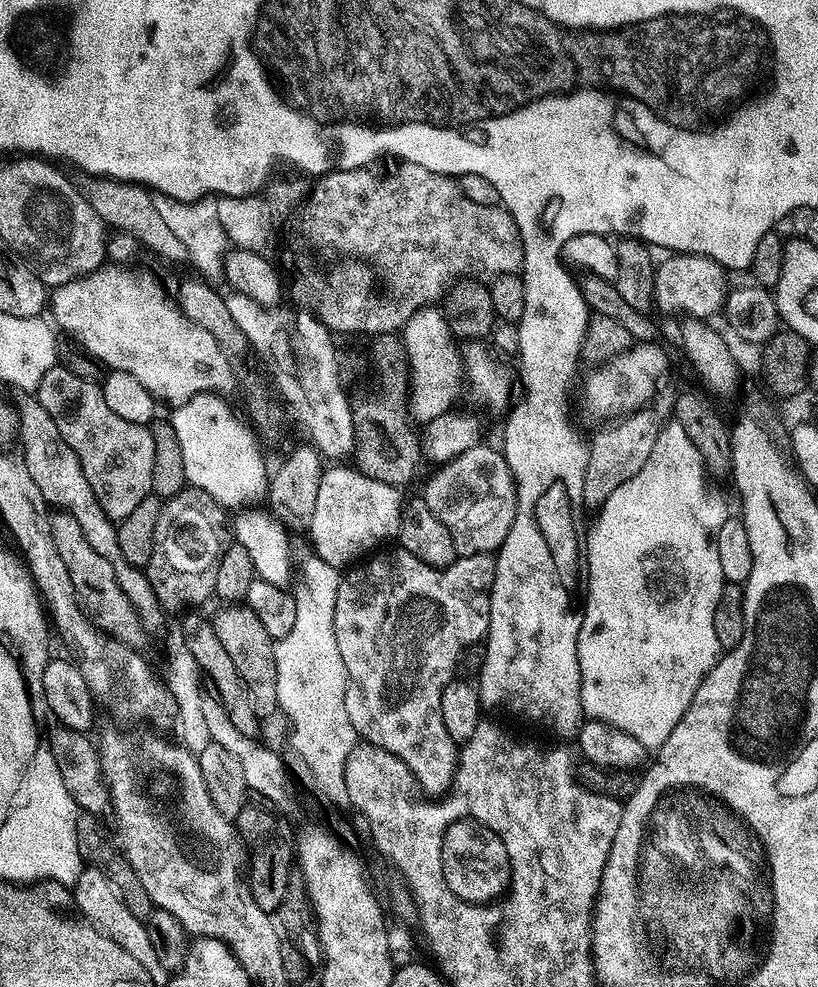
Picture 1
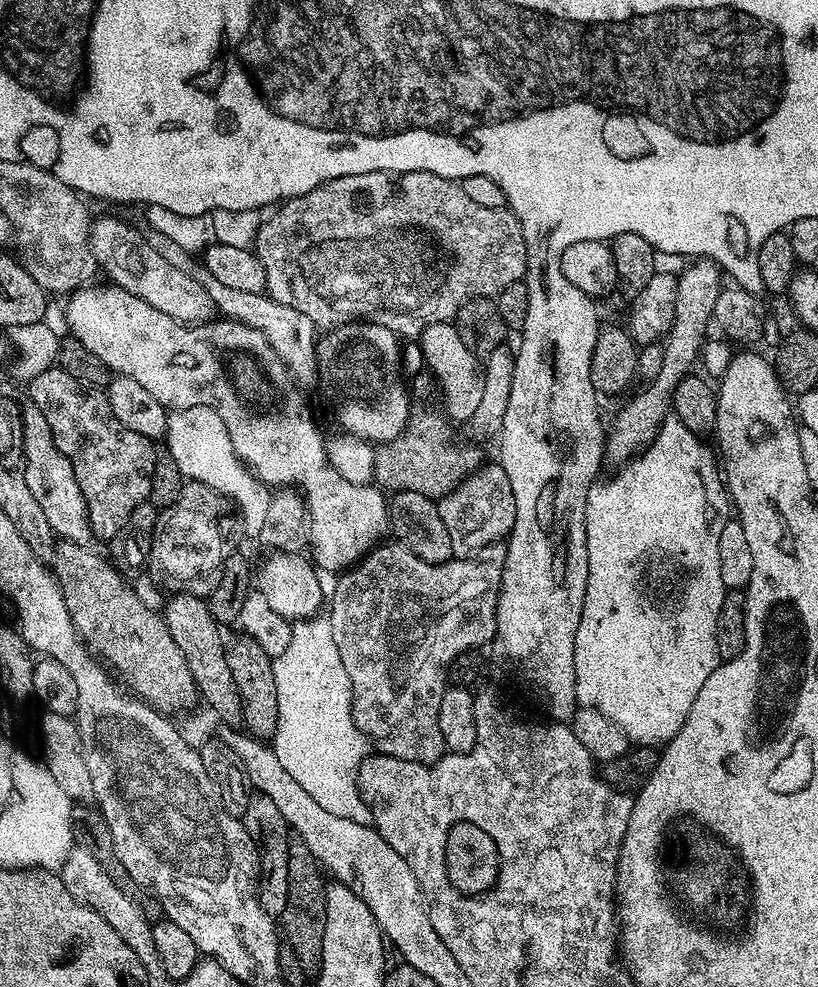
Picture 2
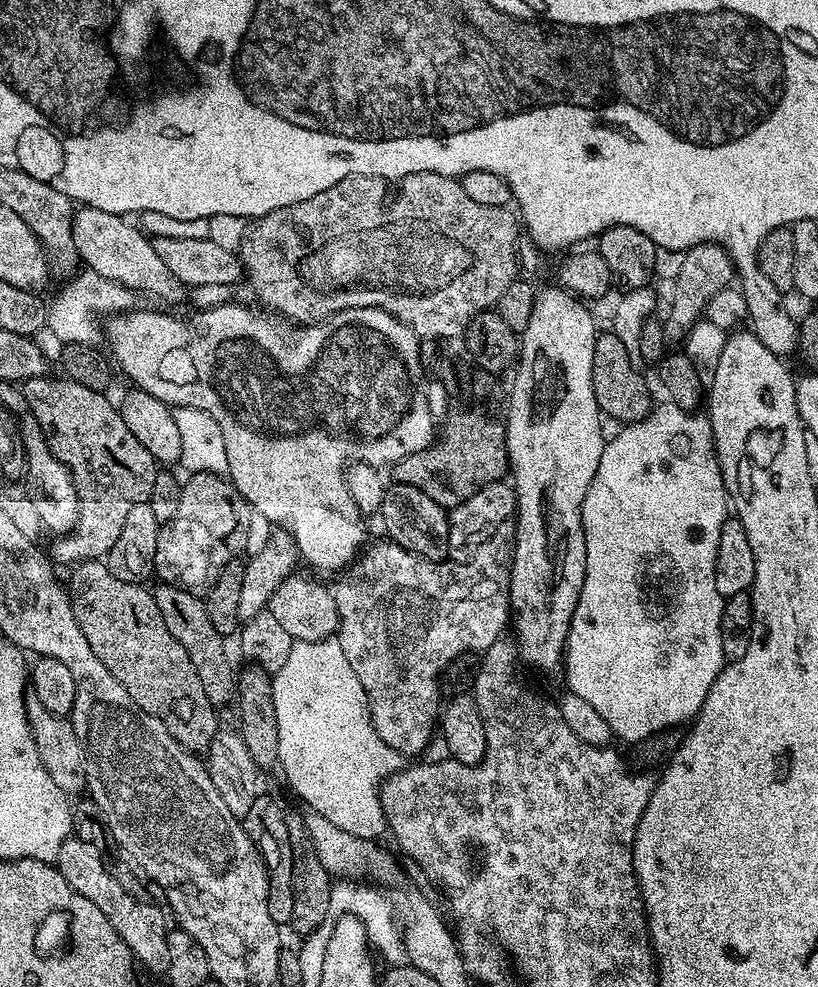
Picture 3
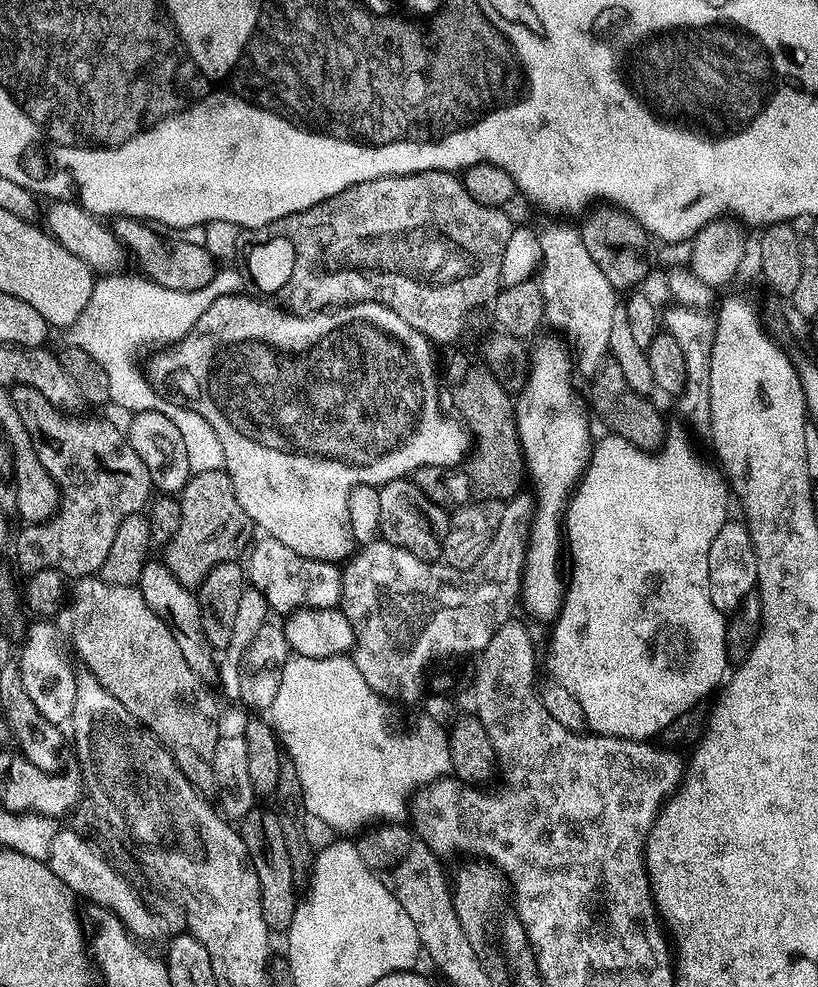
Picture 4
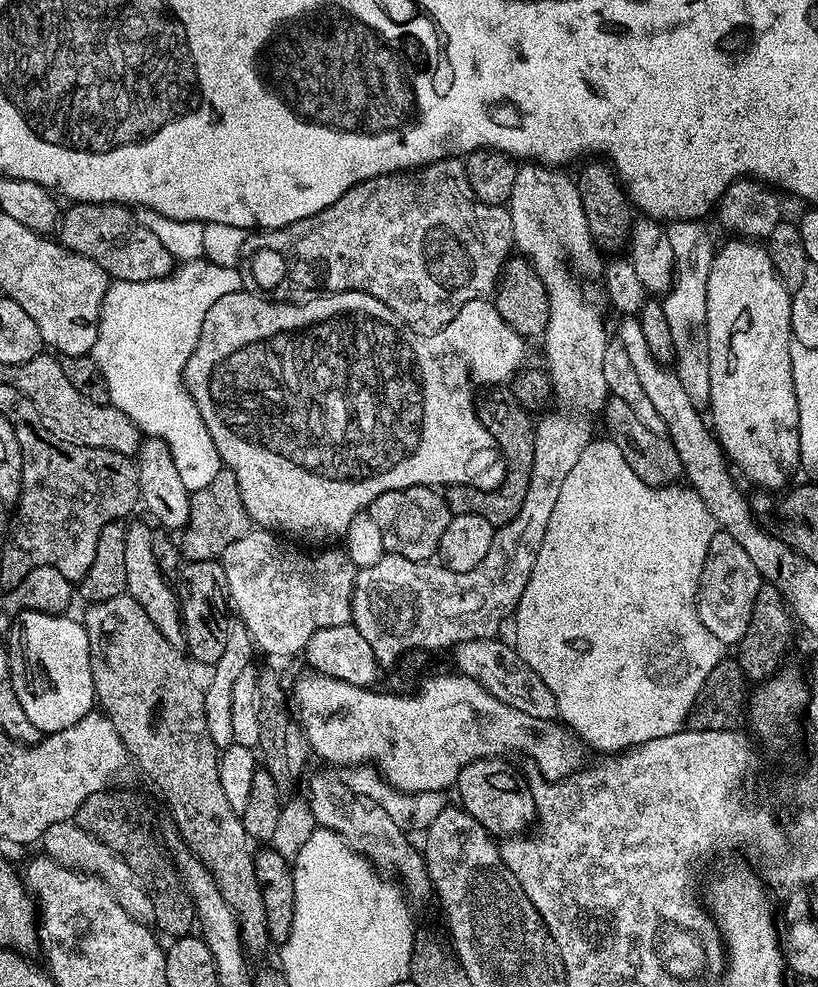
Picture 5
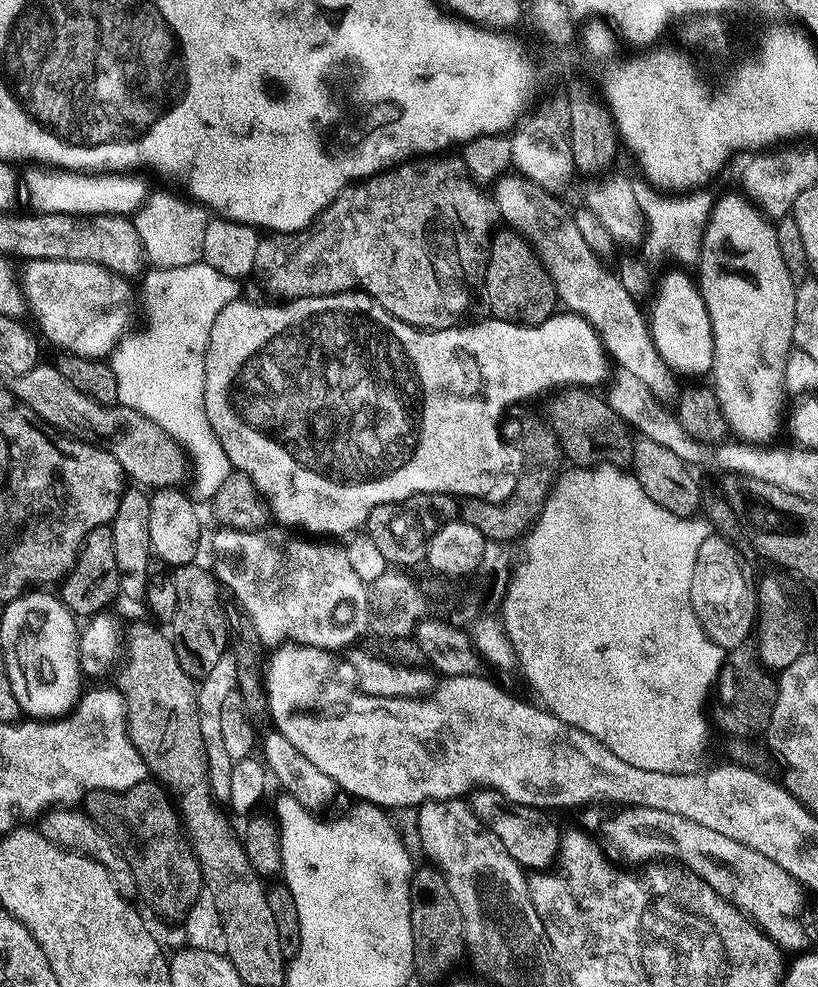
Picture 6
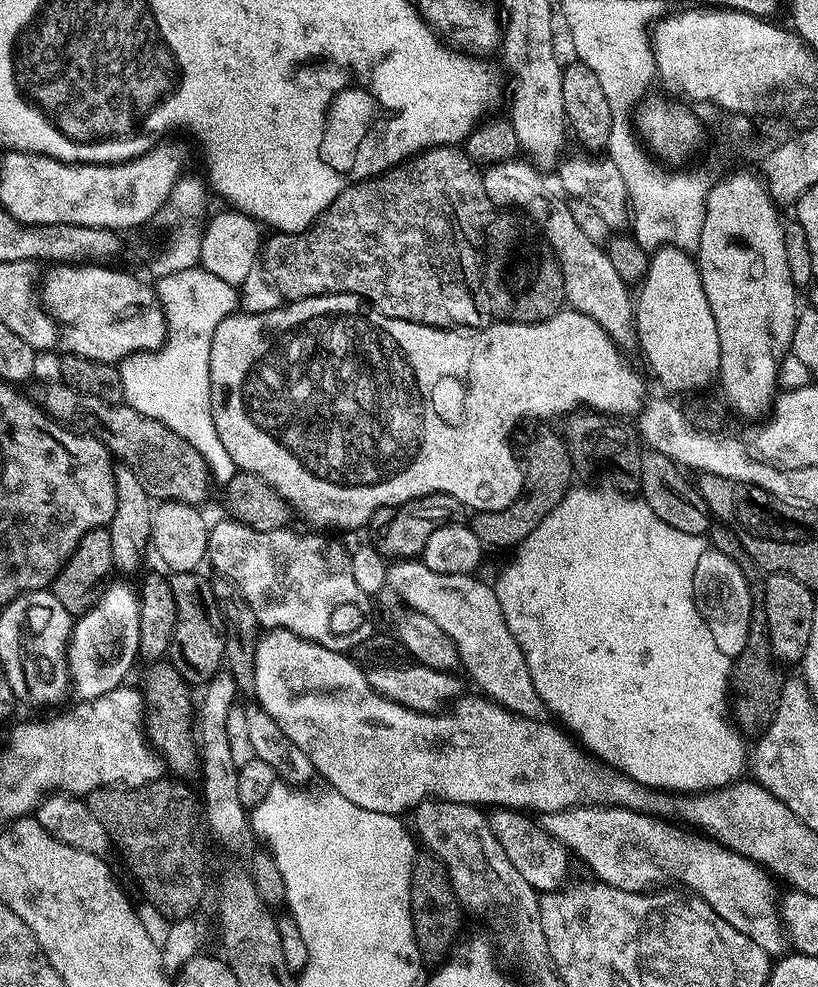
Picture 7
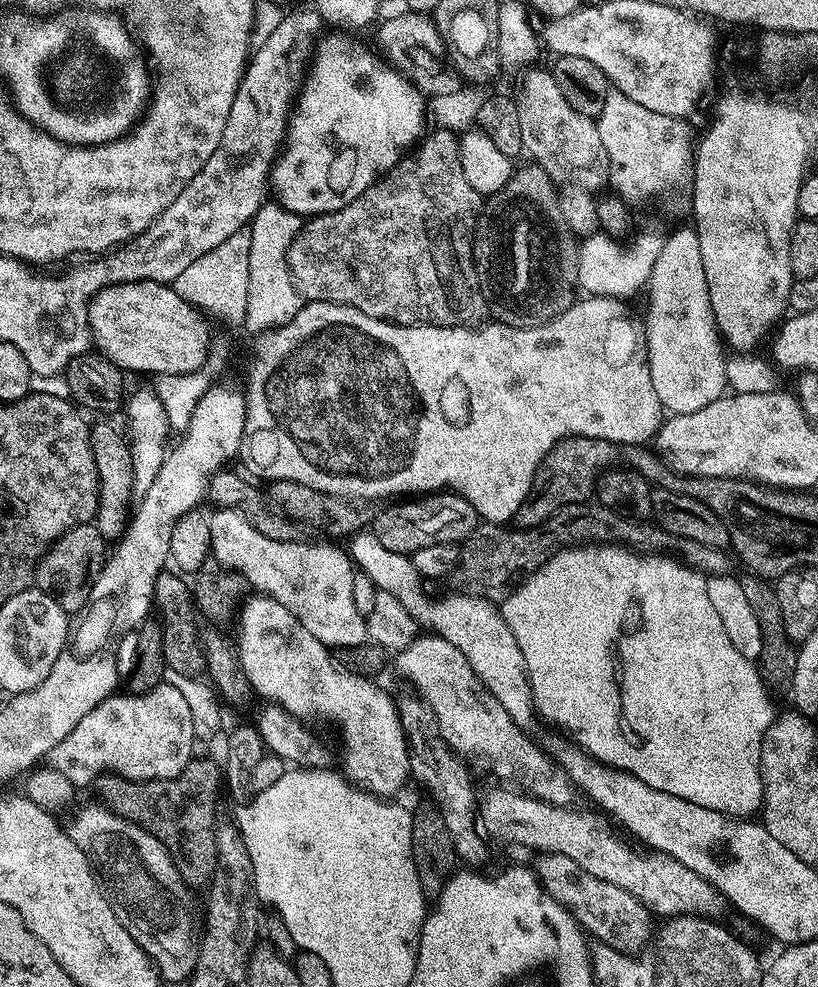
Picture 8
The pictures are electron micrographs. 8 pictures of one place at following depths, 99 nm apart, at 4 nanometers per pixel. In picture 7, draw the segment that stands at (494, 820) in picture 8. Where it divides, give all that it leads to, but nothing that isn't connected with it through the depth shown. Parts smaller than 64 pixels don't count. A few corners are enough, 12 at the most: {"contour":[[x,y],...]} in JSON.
{"contour":[[625,806],[543,813],[600,879],[685,884],[764,952],[785,951],[770,878]]}

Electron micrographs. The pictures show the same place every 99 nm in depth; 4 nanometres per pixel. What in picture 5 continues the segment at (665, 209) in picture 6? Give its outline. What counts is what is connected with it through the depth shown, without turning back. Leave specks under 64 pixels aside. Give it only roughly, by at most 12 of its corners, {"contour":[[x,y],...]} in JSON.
{"contour":[[703,219],[667,225],[676,274],[662,303],[675,374],[708,386],[706,286],[717,241]]}

